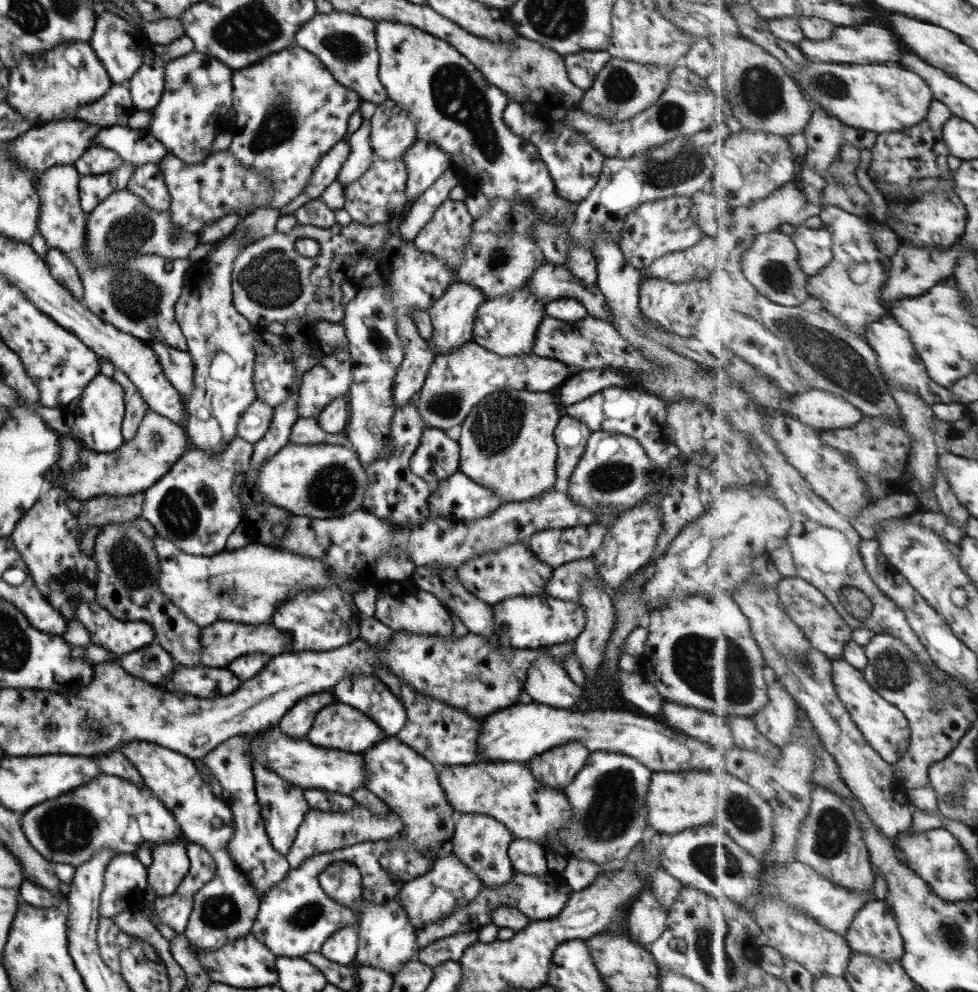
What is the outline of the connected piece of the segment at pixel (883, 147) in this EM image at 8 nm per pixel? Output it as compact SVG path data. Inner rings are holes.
M935 100L928 118L915 127L900 132L880 134L876 146L872 148L874 158L870 167L871 174L880 174L884 179L892 181L895 186L909 188L920 182L920 179L936 178L952 173L950 170L951 150L944 141L944 126L955 117L954 111L940 100Z

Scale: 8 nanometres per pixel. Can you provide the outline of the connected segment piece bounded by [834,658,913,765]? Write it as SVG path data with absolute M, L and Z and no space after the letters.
M845 658L835 660L834 665L835 685L839 688L840 698L851 710L851 716L859 724L870 744L888 762L893 765L899 763L912 746L913 730L907 714L879 693L871 681L867 679L865 671L856 668L856 665L848 662Z

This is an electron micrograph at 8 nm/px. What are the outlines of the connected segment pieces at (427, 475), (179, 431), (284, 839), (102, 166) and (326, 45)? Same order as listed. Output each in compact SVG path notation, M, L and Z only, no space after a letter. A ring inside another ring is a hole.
M428 427L410 458L411 472L434 485L459 473L459 445L442 429Z
M149 408L140 421L134 438L123 443L120 449L114 452L103 453L81 449L79 460L71 469L71 476L65 478L59 470L56 470L53 485L64 484L65 492L71 499L80 502L98 496L124 497L144 493L162 479L162 476L172 469L190 447L184 425L175 423Z
M260 761L253 765L253 775L256 781L256 796L260 803L265 829L270 837L272 846L282 855L286 856L297 835L297 830L302 820L305 819L309 806L303 789L289 783L286 779L278 776L272 768L264 767Z
M92 145L73 163L80 176L99 175L120 167L122 157L104 145Z
M336 10L329 14L317 13L296 32L293 45L316 55L334 75L334 79L354 90L362 101L379 105L388 99L387 91L379 80L379 52L374 21Z

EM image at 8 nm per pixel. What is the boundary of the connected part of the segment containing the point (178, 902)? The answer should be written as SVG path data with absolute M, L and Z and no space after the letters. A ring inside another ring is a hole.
M174 893L168 897L157 897L153 906L153 916L170 926L176 933L183 933L189 922L193 910L192 895L178 895Z

